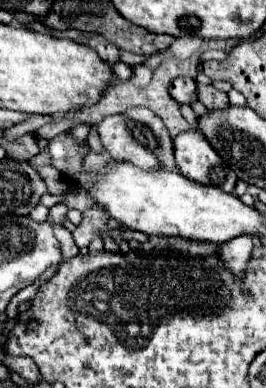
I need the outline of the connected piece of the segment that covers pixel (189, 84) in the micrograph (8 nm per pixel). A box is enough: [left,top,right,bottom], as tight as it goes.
[169,77,197,103]

